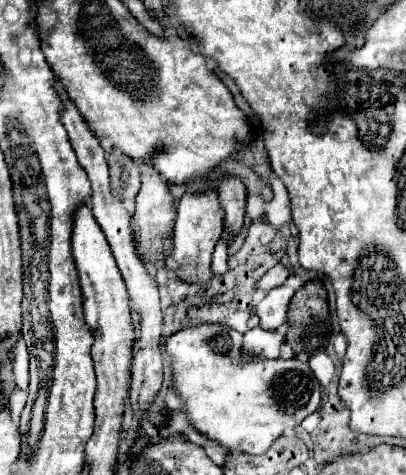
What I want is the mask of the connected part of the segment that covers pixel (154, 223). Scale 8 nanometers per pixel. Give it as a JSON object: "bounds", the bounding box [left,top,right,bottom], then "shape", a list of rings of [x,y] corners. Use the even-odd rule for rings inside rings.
{"bounds":[132,166,176,268],"shape":[[[144,166],[142,168],[142,188],[136,196],[136,210],[134,210],[132,222],[138,228],[138,232],[136,232],[138,250],[142,252],[146,262],[154,262],[154,268],[160,268],[164,264],[162,256],[160,256],[160,246],[162,246],[162,238],[174,226],[174,220],[176,220],[176,210],[174,210],[174,200],[168,190],[168,184],[162,182],[160,176],[150,166]]]}

